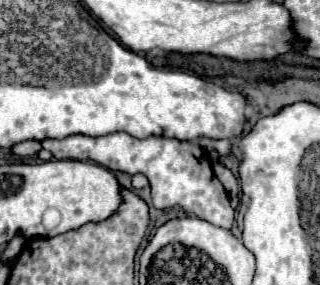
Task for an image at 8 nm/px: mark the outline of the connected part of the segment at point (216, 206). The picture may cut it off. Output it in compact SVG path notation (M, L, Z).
M114 132L98 138L74 134L62 140L44 140L42 148L50 150L54 158L72 158L82 162L92 160L112 172L120 170L126 174L146 174L152 186L152 202L158 210L180 206L184 212L194 214L214 226L230 228L234 224L234 210L230 206L228 192L214 176L206 152L198 146L198 142L172 140L166 136L148 136L138 140L126 132Z

